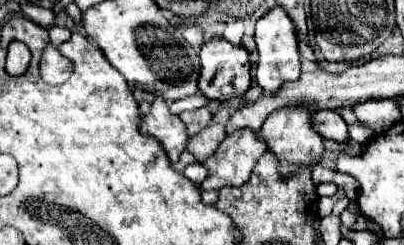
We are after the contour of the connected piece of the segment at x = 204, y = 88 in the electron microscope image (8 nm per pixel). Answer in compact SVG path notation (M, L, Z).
M213 38L201 48L201 76L199 76L199 92L209 100L231 100L243 96L251 86L251 58L243 46L233 46L225 38Z

